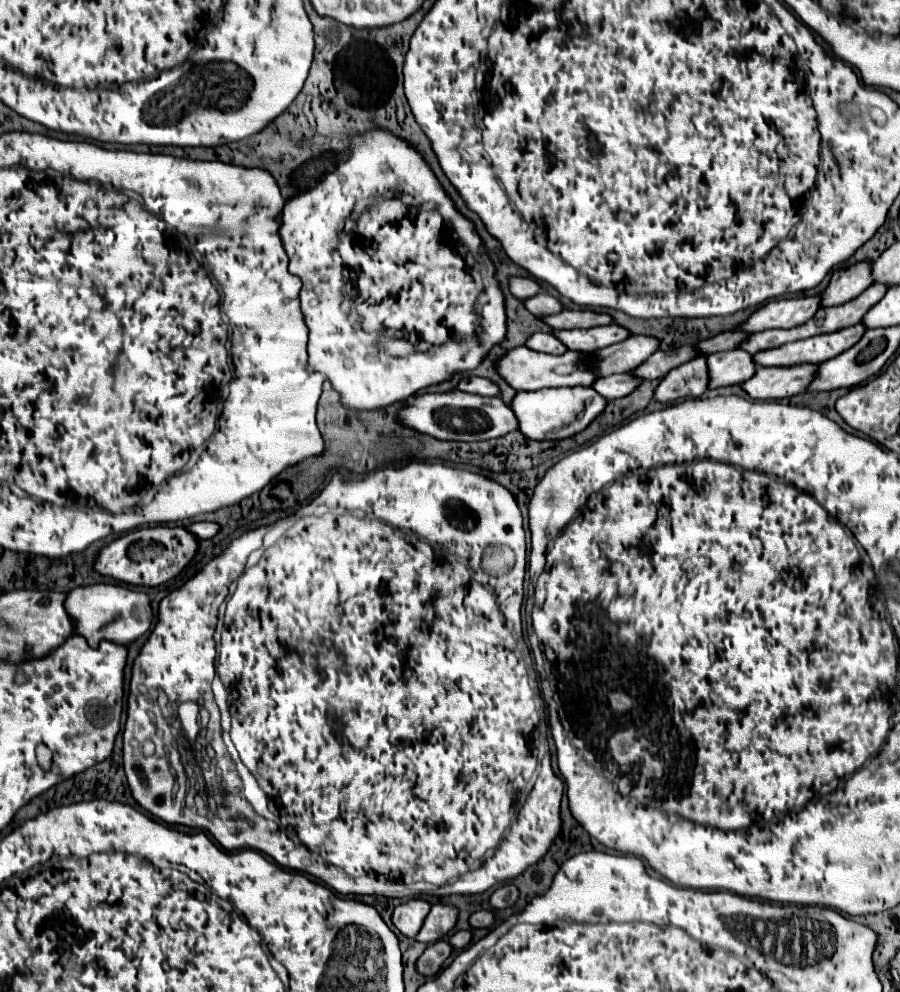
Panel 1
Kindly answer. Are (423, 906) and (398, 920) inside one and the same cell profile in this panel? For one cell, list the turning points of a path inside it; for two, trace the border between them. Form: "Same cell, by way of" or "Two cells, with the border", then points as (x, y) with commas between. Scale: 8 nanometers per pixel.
Same cell, by way of (410, 913)

